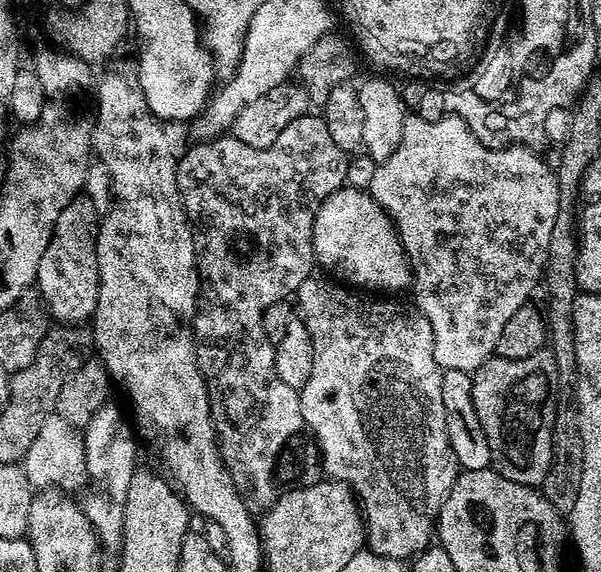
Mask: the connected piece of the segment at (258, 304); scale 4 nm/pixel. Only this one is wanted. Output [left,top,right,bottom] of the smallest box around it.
[176,114,350,510]

